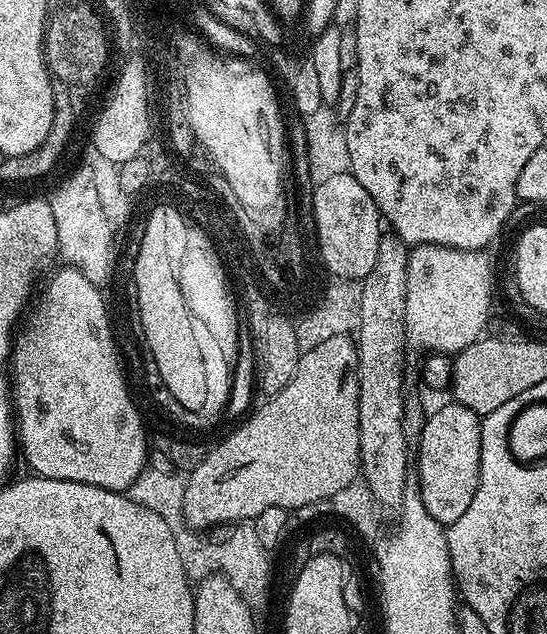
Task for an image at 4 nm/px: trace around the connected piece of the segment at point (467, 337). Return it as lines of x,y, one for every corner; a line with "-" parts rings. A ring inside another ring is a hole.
418,243
410,250
405,318
405,337
410,348
422,347
425,353
452,356
482,338
491,319
489,306
493,303
493,267
487,256
485,251
460,251
430,243

